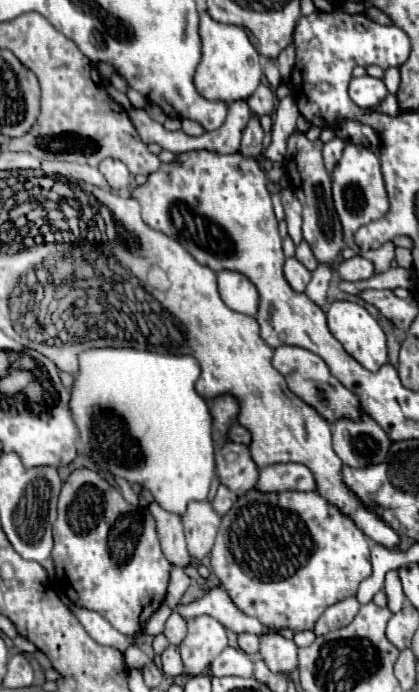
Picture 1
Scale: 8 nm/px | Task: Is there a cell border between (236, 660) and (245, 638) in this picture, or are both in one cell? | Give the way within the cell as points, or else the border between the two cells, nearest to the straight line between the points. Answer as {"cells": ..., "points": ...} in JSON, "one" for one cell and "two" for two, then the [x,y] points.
{"cells":"two","points":[[239,648],[242,651],[245,651],[249,656],[253,657]]}

